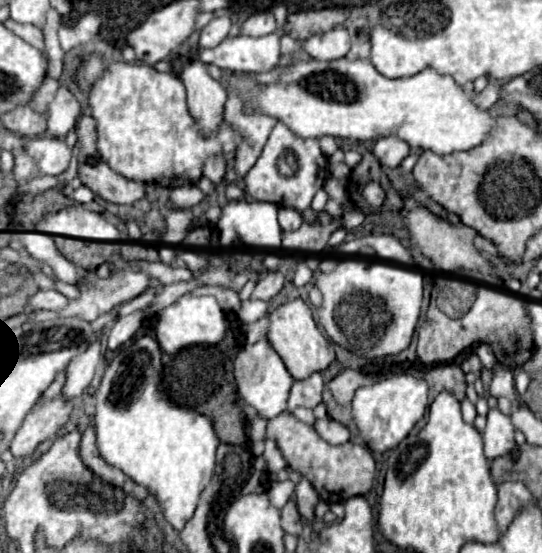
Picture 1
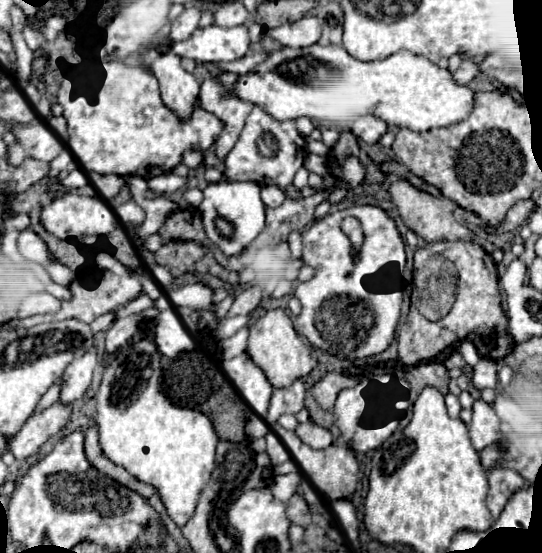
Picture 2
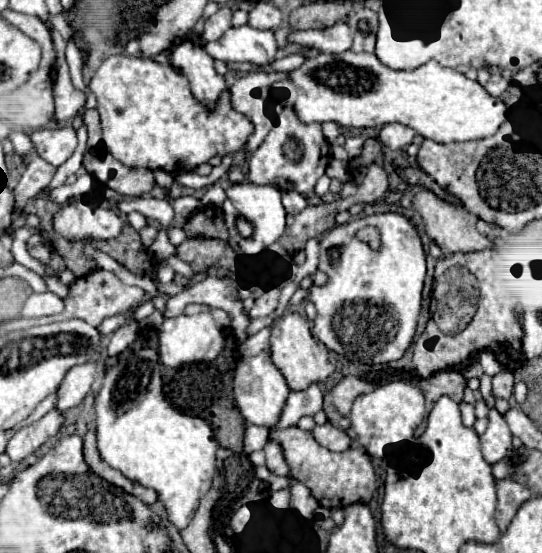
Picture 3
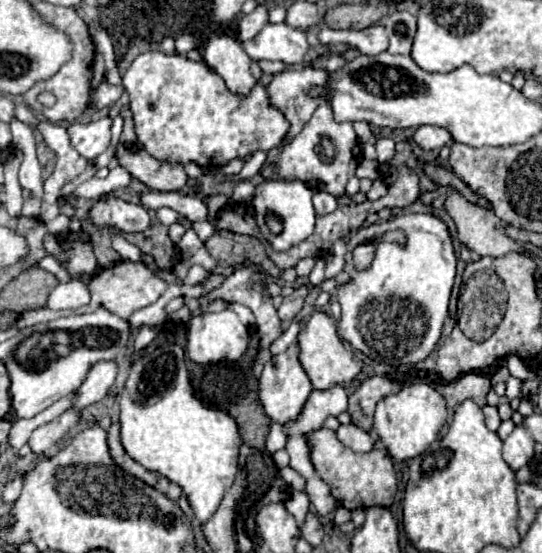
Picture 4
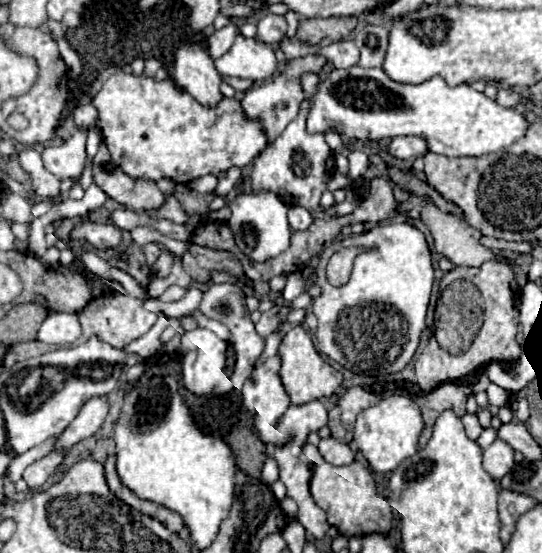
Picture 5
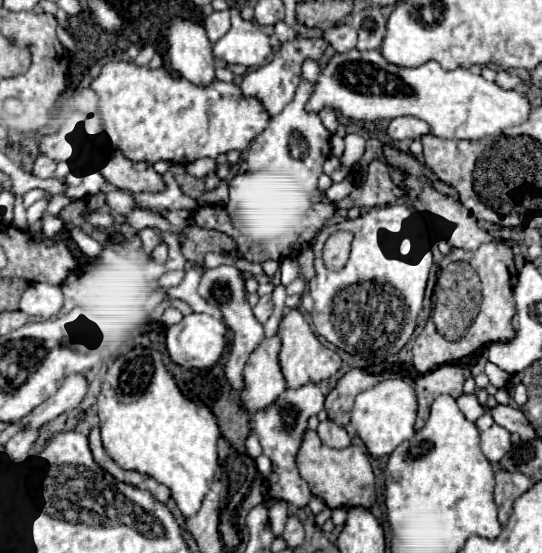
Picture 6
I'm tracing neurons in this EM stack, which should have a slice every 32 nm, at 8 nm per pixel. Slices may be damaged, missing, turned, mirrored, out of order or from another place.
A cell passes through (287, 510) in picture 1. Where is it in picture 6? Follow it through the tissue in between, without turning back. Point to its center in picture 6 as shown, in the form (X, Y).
(294, 531)

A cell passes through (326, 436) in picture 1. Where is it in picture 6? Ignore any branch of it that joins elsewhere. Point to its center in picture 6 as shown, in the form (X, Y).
(335, 436)

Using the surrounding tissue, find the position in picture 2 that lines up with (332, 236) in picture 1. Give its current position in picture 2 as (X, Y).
(315, 209)

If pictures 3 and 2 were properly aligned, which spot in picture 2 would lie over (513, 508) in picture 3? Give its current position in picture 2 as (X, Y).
(505, 492)

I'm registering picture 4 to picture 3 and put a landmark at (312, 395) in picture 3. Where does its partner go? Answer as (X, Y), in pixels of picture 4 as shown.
(336, 396)

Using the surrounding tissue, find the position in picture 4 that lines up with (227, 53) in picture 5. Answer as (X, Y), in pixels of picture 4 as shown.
(258, 36)

